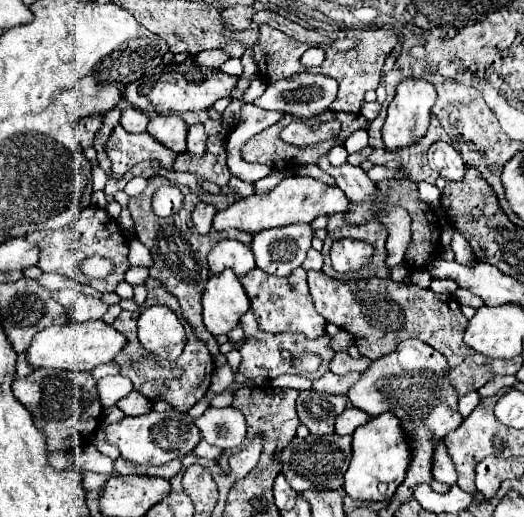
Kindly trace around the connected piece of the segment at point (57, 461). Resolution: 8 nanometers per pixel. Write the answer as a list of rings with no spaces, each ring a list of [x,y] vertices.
[[[49,452],[47,454],[47,462],[55,468],[55,470],[67,470],[67,468],[71,468],[71,454],[53,454],[53,452]]]

